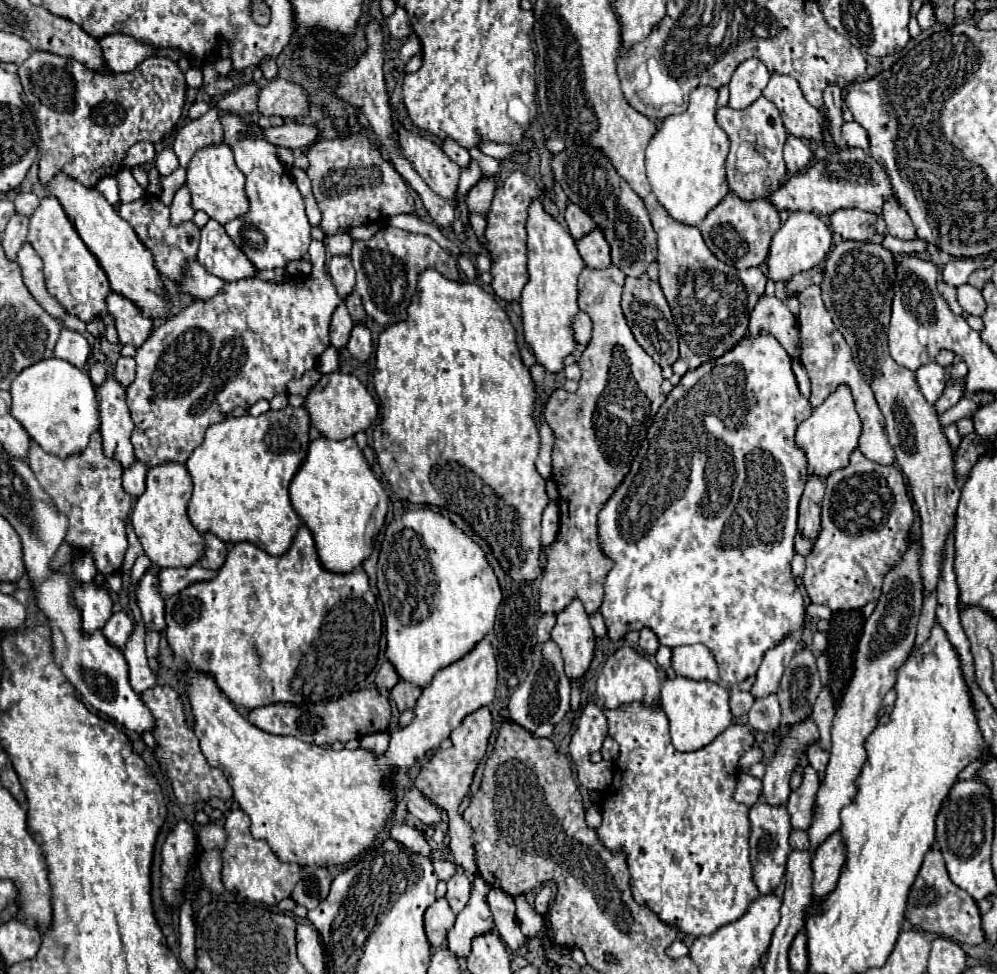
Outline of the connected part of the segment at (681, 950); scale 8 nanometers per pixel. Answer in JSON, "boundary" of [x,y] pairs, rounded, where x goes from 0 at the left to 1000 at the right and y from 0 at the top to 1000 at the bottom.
{"boundary":[[[678,965],[676,969],[672,969],[672,971],[668,973],[668,977],[670,977],[672,984],[684,984],[684,982],[690,982],[690,979],[692,979],[690,971],[688,971],[686,967],[682,967],[682,965]]]}

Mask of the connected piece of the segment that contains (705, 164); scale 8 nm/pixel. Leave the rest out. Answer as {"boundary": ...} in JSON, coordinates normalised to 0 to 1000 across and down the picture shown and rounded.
{"boundary":[[[702,88],[694,92],[688,115],[666,121],[648,152],[648,177],[654,197],[668,218],[688,232],[700,232],[730,199],[728,160],[732,144],[716,123],[718,101],[720,94],[716,90]]]}

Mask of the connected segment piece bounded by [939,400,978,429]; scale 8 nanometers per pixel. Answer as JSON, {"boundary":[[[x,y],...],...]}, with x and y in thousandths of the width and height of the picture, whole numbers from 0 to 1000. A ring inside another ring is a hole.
{"boundary":[[[963,411],[959,417],[956,417],[953,421],[950,421],[942,427],[945,440],[964,429],[975,427],[980,420],[981,417],[976,411]]]}

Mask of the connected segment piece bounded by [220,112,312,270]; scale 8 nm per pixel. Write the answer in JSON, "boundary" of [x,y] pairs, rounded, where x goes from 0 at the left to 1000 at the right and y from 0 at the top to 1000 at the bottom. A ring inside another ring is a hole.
{"boundary":[[[227,115],[221,119],[225,131],[225,146],[233,152],[239,172],[247,181],[247,201],[251,216],[225,230],[227,240],[235,251],[257,271],[259,277],[273,277],[301,267],[309,261],[311,228],[305,216],[305,201],[291,185],[287,172],[277,160],[277,150],[271,148],[257,125],[247,125],[243,119]]]}

